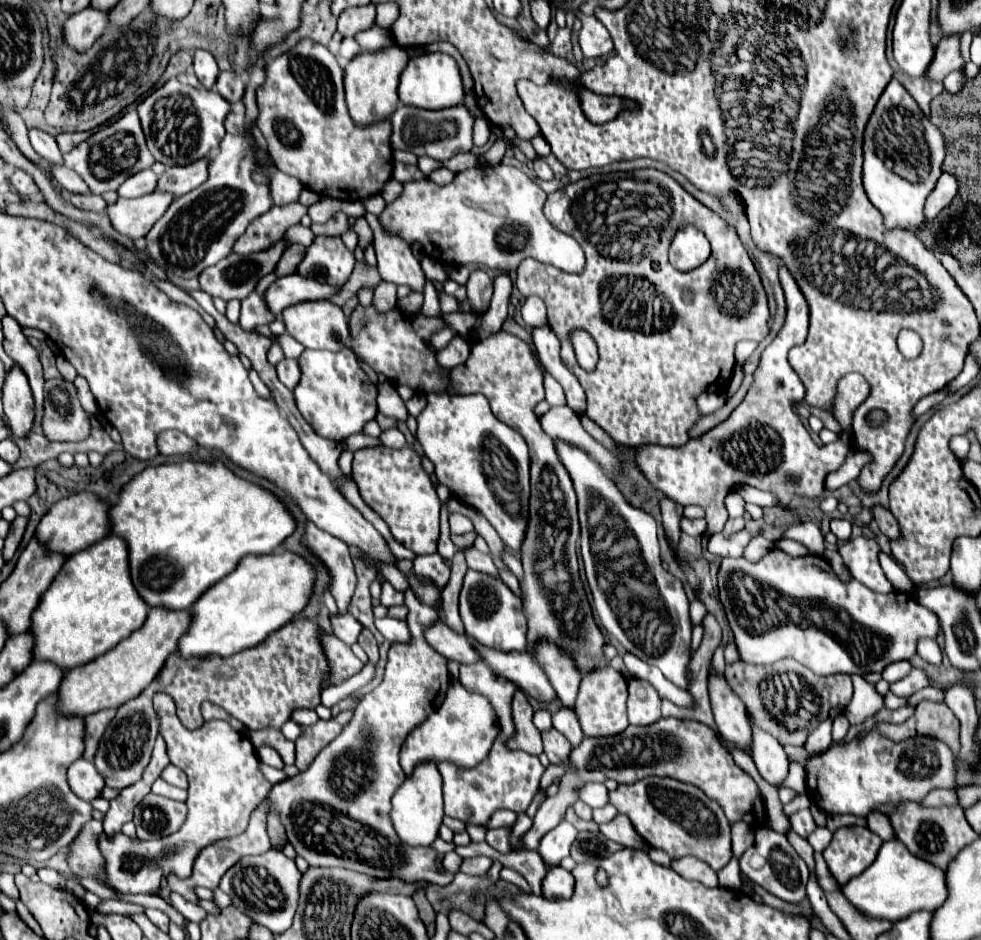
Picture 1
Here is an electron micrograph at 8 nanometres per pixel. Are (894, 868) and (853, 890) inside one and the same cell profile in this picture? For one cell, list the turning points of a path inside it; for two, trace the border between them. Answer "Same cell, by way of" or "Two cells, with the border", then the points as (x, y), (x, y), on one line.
Same cell, by way of (874, 882)

